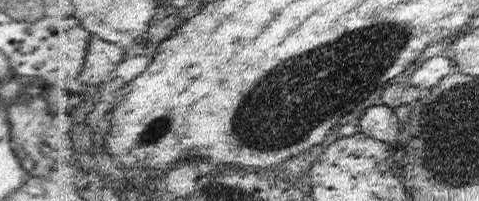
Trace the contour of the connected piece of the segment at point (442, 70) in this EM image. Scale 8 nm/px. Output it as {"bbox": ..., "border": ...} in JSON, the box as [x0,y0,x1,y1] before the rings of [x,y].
{"bbox":[408,54,459,91],"border":[[[449,54],[437,56],[422,64],[408,80],[428,91],[441,84],[453,72],[454,66],[459,68]]]}

